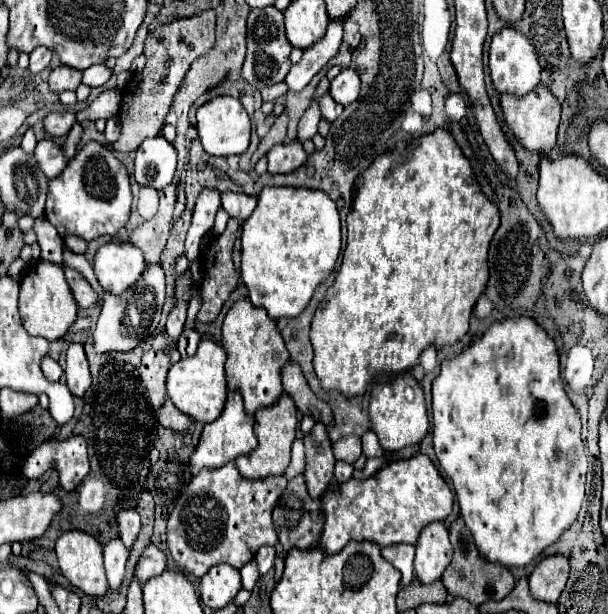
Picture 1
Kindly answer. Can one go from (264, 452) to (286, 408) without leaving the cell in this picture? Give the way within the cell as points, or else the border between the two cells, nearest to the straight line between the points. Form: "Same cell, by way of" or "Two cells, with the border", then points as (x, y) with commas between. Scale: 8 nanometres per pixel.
Same cell, by way of (273, 428)

